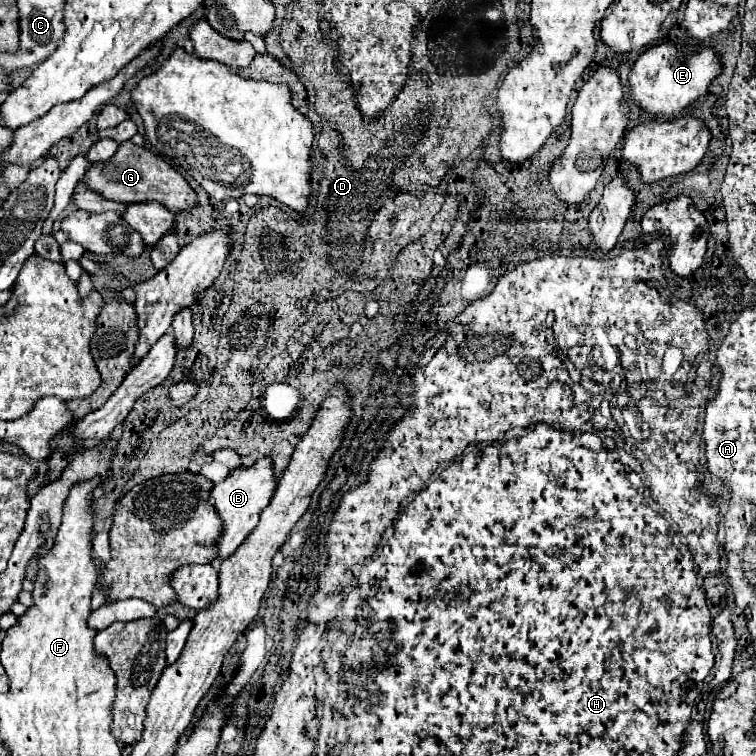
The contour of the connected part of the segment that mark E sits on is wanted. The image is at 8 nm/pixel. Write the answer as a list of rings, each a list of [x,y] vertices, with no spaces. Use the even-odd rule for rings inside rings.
[[[661,43],[661,45],[649,47],[633,63],[629,71],[631,99],[635,105],[641,107],[641,111],[649,115],[675,119],[697,97],[705,95],[709,83],[719,75],[719,71],[721,71],[721,59],[709,47],[699,49],[697,53],[687,53],[685,49],[679,49],[677,45]]]

